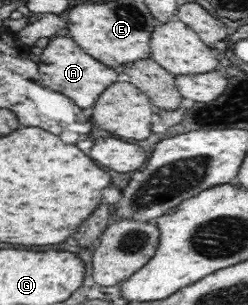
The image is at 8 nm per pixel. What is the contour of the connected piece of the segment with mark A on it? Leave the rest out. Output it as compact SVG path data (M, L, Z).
M70 36L49 37L48 44L39 51L39 57L37 65L41 83L67 96L82 109L93 107L104 90L122 78L118 69L94 59Z

